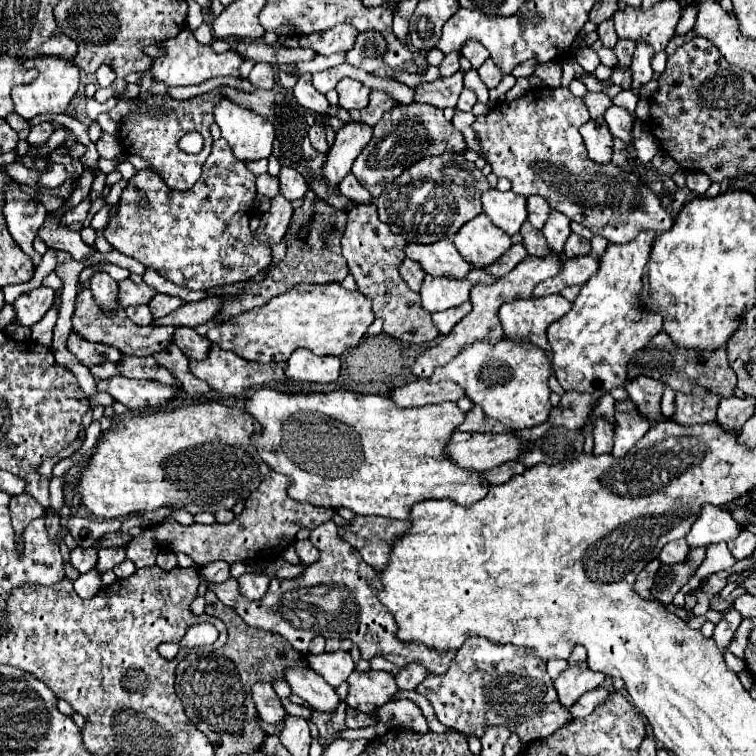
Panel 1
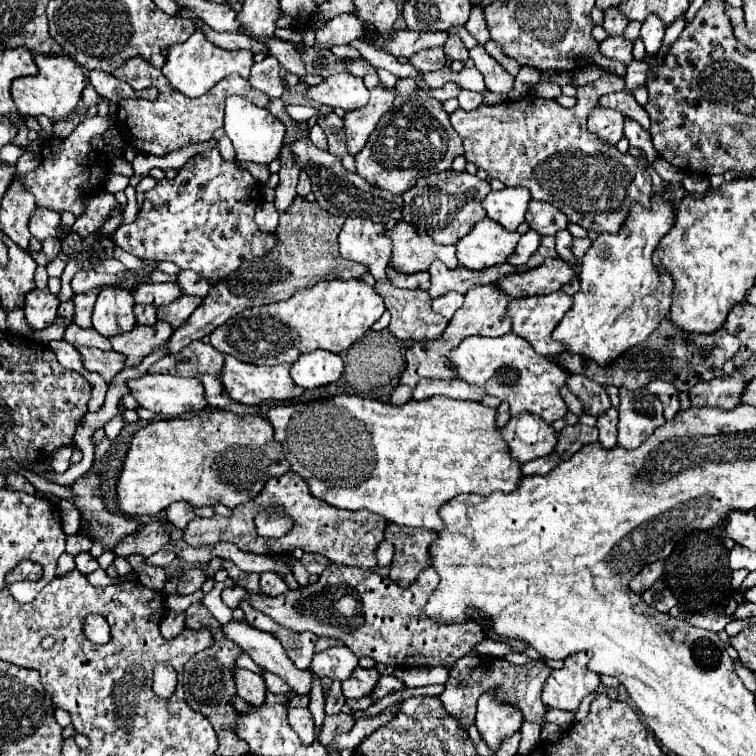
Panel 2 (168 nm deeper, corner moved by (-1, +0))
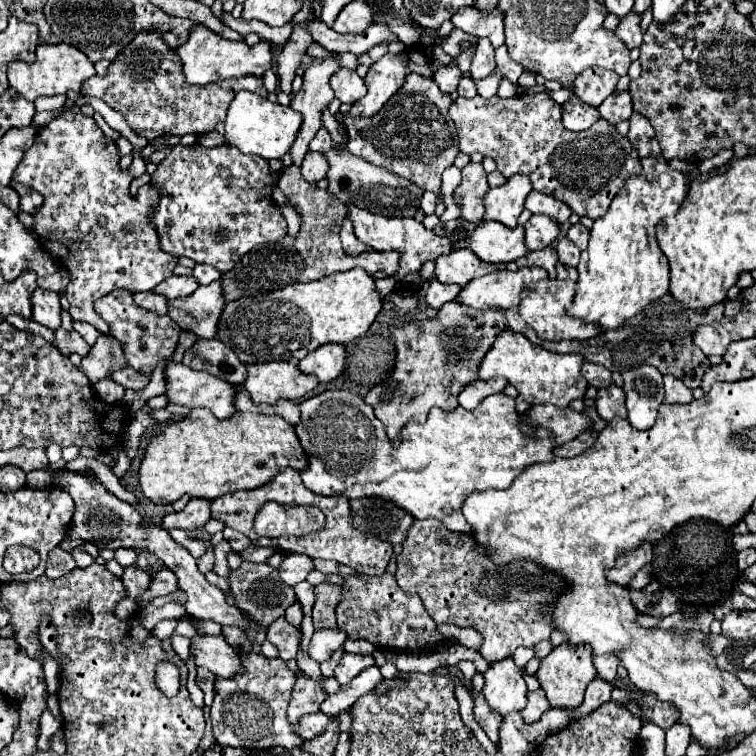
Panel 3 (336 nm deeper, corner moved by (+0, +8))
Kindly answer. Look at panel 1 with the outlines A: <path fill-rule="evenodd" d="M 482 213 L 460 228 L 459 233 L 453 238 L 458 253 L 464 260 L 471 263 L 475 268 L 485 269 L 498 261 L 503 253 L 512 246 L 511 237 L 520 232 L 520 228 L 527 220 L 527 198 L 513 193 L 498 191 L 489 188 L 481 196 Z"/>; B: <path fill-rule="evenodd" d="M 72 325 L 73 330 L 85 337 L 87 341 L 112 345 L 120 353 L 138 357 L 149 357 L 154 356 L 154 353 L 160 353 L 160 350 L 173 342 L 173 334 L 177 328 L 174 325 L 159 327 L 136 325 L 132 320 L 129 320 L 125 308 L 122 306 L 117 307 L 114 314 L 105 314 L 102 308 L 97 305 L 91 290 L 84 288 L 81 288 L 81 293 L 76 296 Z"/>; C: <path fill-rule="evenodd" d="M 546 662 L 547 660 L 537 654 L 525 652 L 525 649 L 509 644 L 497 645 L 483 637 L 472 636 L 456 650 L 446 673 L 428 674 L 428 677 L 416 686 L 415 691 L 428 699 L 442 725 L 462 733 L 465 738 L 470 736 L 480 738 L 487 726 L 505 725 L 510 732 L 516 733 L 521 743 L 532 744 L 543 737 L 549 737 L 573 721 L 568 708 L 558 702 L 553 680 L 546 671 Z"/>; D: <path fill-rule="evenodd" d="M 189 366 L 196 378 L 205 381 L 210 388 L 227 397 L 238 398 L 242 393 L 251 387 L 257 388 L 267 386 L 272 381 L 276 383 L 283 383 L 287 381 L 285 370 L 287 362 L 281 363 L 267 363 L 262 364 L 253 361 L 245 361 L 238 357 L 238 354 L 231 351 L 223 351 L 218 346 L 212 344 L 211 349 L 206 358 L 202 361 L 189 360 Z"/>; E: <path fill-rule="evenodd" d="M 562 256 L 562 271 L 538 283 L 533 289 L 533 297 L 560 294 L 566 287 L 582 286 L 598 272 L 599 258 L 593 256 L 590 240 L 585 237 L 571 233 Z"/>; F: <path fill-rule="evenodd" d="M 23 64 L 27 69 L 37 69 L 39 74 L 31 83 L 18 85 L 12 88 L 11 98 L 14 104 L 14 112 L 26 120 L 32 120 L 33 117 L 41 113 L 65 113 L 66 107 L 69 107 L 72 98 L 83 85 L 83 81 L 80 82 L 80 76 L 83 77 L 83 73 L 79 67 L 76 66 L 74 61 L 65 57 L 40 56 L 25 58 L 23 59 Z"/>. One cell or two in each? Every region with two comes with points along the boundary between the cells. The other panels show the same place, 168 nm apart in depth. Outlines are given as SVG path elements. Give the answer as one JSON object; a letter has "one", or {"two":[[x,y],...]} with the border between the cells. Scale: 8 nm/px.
{"A":{"two":[[482,212],[496,224],[510,235]]},"B":"one","C":"one","D":"one","E":{"two":[[591,254],[577,256],[563,258]]},"F":"one"}

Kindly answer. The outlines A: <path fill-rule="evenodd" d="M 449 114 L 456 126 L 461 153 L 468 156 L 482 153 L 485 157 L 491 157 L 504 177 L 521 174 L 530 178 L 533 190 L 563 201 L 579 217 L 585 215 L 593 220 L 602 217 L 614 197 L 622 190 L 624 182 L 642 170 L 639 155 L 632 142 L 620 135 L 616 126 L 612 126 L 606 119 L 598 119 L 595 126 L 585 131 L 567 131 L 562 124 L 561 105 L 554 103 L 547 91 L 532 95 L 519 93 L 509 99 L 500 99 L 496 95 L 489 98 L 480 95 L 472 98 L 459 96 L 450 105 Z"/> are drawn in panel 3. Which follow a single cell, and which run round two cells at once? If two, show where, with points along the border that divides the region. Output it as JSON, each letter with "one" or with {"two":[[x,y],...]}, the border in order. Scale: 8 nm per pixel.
{"A":"one"}

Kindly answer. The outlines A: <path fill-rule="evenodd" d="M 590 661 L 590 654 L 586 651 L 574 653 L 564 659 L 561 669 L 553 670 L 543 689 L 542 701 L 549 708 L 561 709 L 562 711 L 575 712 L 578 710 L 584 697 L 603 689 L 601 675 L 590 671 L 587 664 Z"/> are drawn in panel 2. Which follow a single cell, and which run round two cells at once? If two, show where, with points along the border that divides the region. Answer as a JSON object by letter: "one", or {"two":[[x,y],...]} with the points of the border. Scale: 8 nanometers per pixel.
{"A":"one"}

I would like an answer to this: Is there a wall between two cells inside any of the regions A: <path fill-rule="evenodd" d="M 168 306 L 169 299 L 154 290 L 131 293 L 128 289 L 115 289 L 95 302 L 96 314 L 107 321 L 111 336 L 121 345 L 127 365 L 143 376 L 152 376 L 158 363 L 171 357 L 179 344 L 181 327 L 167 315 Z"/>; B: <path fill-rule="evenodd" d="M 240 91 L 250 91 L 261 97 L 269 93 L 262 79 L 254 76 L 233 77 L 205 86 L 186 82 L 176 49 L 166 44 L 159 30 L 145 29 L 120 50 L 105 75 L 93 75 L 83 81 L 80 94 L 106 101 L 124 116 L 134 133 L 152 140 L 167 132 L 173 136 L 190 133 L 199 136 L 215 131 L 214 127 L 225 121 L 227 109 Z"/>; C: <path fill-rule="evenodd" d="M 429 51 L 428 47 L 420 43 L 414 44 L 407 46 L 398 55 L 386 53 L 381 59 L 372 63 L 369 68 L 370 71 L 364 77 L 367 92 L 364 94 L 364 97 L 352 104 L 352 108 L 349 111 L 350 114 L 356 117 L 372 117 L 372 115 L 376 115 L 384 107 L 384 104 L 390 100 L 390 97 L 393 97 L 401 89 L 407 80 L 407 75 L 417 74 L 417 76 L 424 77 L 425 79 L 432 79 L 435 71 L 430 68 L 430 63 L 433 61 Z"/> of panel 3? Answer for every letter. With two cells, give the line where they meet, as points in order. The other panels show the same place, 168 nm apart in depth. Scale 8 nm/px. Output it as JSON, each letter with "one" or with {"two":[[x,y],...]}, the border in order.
{"A":{"two":[[133,293],[133,300],[143,308],[159,314],[166,314]]},"B":"one","C":"one"}

